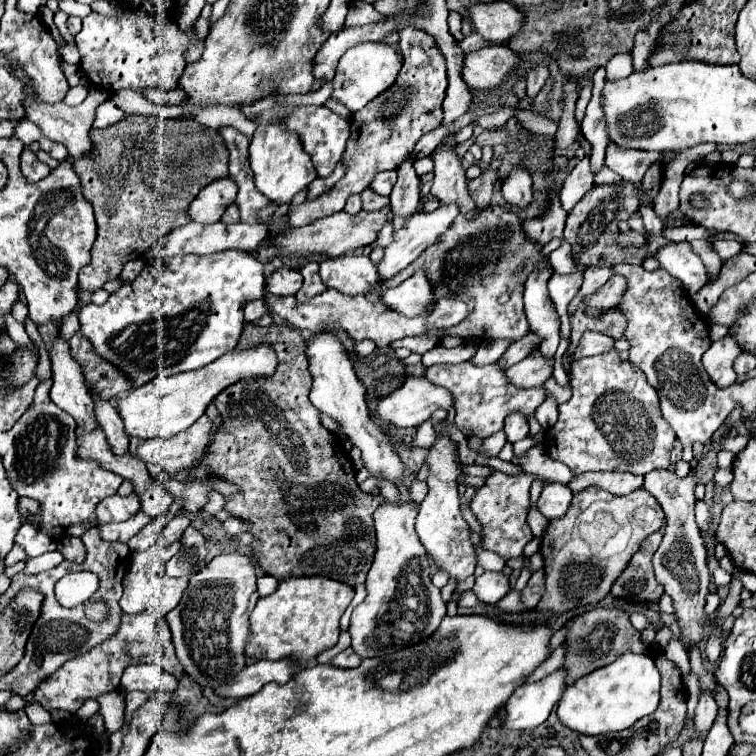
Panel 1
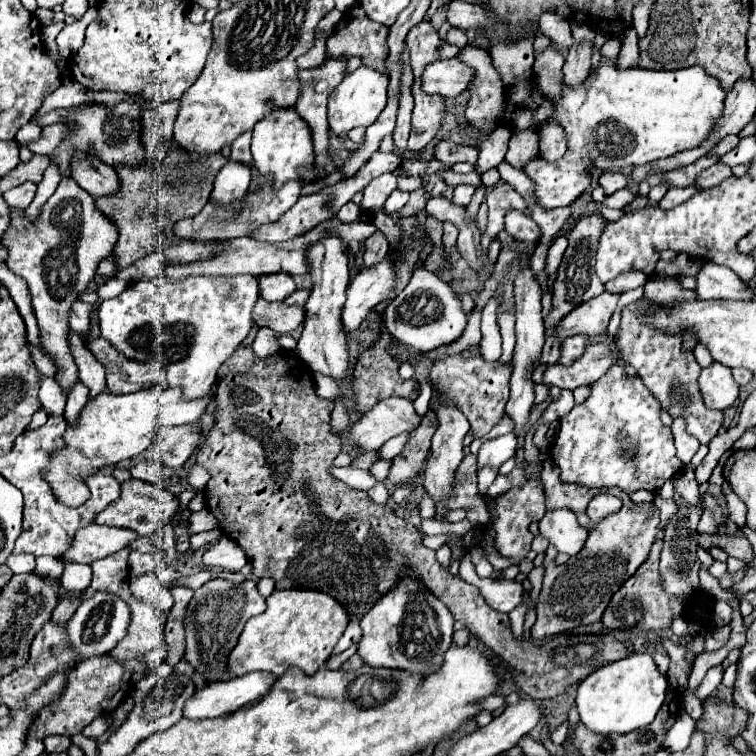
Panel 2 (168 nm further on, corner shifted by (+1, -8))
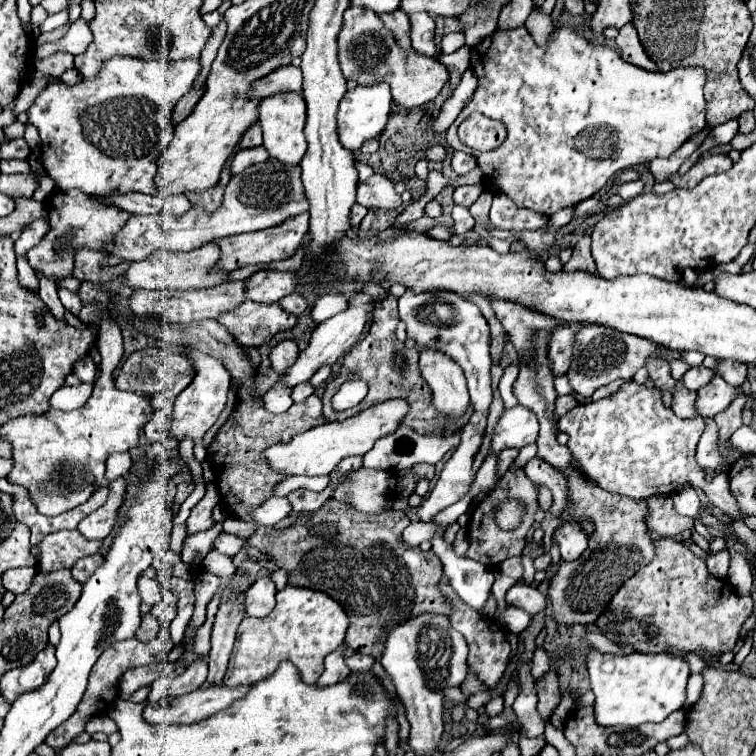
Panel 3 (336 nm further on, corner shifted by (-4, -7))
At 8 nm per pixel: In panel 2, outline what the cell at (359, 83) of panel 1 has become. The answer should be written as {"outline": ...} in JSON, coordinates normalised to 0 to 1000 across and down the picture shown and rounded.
{"outline":[[[475,87],[467,98],[456,101],[454,108],[446,114],[446,119],[440,119],[440,124],[435,127],[435,138],[433,138],[435,172],[443,180],[451,180],[451,177],[459,177],[464,169],[491,167],[499,159],[499,153],[504,151],[504,146],[509,143],[512,111],[515,111],[512,101],[507,101],[499,93],[485,90],[485,87]]]}

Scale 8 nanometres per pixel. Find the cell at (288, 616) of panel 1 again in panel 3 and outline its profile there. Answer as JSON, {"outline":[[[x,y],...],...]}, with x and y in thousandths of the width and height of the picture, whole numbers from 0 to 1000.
{"outline":[[[376,776],[365,784],[365,803],[349,819],[325,816],[312,837],[310,864],[304,869],[296,906],[333,906],[357,896],[373,874],[386,874],[399,893],[399,901],[418,903],[426,893],[429,869],[455,851],[458,811],[431,784],[399,776]]]}

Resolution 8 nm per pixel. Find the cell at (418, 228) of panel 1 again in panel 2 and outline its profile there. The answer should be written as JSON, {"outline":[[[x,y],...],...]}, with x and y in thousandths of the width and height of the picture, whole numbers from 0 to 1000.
{"outline":[[[515,339],[499,352],[480,354],[459,381],[459,397],[451,413],[451,429],[456,439],[467,439],[478,431],[488,410],[512,394],[520,384],[522,354]]]}

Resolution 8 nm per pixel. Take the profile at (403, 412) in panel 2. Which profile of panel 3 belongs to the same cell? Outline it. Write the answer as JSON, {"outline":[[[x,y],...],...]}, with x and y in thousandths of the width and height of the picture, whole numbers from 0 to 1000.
{"outline":[[[513,528],[452,560],[421,562],[405,573],[392,575],[384,586],[362,589],[352,594],[349,604],[354,607],[360,620],[378,628],[434,628],[455,604],[484,602],[492,594],[495,583],[521,573],[521,567],[526,567],[526,562],[534,557],[540,544],[542,536],[537,528]]]}

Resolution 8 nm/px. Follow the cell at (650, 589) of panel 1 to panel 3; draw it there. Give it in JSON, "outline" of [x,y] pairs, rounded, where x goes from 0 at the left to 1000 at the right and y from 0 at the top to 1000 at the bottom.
{"outline":[[[876,710],[876,713],[868,713],[865,721],[868,721],[865,739],[817,779],[817,784],[810,790],[804,806],[796,811],[796,816],[791,816],[788,827],[796,835],[823,837],[820,851],[836,853],[847,864],[921,861],[926,866],[934,864],[934,866],[950,869],[958,861],[968,861],[971,851],[979,843],[979,832],[981,832],[984,821],[989,819],[989,813],[997,806],[995,790],[979,790],[963,769],[942,763],[931,747],[931,742],[926,742],[899,716],[894,716],[889,710]]]}

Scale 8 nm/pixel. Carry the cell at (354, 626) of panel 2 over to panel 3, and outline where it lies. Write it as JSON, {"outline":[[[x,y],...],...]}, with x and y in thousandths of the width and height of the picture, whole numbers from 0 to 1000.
{"outline":[[[452,851],[444,861],[439,861],[434,869],[431,869],[431,874],[429,874],[429,890],[426,890],[426,896],[421,898],[421,906],[439,906],[439,903],[447,903],[447,901],[452,901],[455,896],[460,896],[463,893],[463,885],[458,882],[458,877],[455,877],[455,861],[458,861],[460,856]]]}

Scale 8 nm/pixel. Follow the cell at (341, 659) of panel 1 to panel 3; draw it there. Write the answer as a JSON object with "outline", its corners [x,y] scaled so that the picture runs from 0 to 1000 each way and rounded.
{"outline":[[[468,864],[463,869],[458,869],[458,880],[466,890],[471,888],[489,888],[495,880],[495,869],[492,866],[479,866],[479,864]]]}

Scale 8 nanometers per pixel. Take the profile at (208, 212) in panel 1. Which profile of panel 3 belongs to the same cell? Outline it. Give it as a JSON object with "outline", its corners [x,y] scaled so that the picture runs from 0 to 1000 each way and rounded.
{"outline":[[[347,192],[341,197],[323,197],[323,200],[315,200],[307,218],[304,218],[304,229],[307,231],[315,231],[320,229],[325,221],[336,218],[336,216],[344,216],[344,213],[352,213],[352,197],[347,197]]]}

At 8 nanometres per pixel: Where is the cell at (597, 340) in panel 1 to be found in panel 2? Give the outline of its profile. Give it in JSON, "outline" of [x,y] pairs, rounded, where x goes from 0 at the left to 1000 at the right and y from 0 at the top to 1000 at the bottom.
{"outline":[[[753,444],[742,455],[742,468],[739,468],[739,481],[758,481],[774,463],[774,444]]]}

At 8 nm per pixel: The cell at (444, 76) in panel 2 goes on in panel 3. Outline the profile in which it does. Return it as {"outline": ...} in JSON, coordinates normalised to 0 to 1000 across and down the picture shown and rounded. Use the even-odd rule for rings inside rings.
{"outline":[[[460,9],[455,33],[447,46],[447,81],[458,104],[471,104],[476,112],[508,107],[519,118],[519,131],[532,144],[545,144],[571,134],[590,112],[595,112],[595,91],[571,75],[534,70],[526,65],[519,44],[505,33],[503,22],[479,9]],[[511,97],[511,99],[508,99]]]}

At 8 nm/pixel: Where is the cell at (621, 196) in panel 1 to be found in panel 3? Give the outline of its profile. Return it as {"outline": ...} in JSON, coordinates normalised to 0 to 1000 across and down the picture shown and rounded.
{"outline":[[[770,313],[759,329],[757,329],[757,343],[746,351],[746,358],[772,358],[780,364],[791,364],[788,348],[780,337],[780,313]]]}

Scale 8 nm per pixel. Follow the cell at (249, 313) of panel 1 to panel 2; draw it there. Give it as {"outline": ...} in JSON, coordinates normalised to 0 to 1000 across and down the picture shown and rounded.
{"outline":[[[343,434],[340,444],[337,444],[337,452],[335,452],[335,466],[340,468],[340,474],[345,474],[345,476],[358,474],[358,471],[369,468],[369,463],[372,463],[372,458],[369,458],[361,437]]]}

